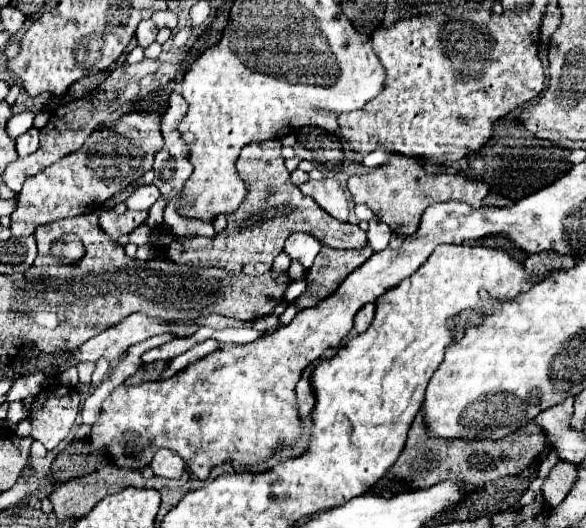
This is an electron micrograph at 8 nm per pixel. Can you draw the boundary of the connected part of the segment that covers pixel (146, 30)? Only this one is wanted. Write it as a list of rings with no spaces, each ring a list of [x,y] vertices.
[[[152,19],[142,21],[142,23],[138,25],[138,29],[136,29],[138,45],[140,45],[142,49],[146,49],[150,43],[154,43],[154,41],[156,41],[156,35],[158,35],[158,27],[154,25],[154,21],[152,21]]]

